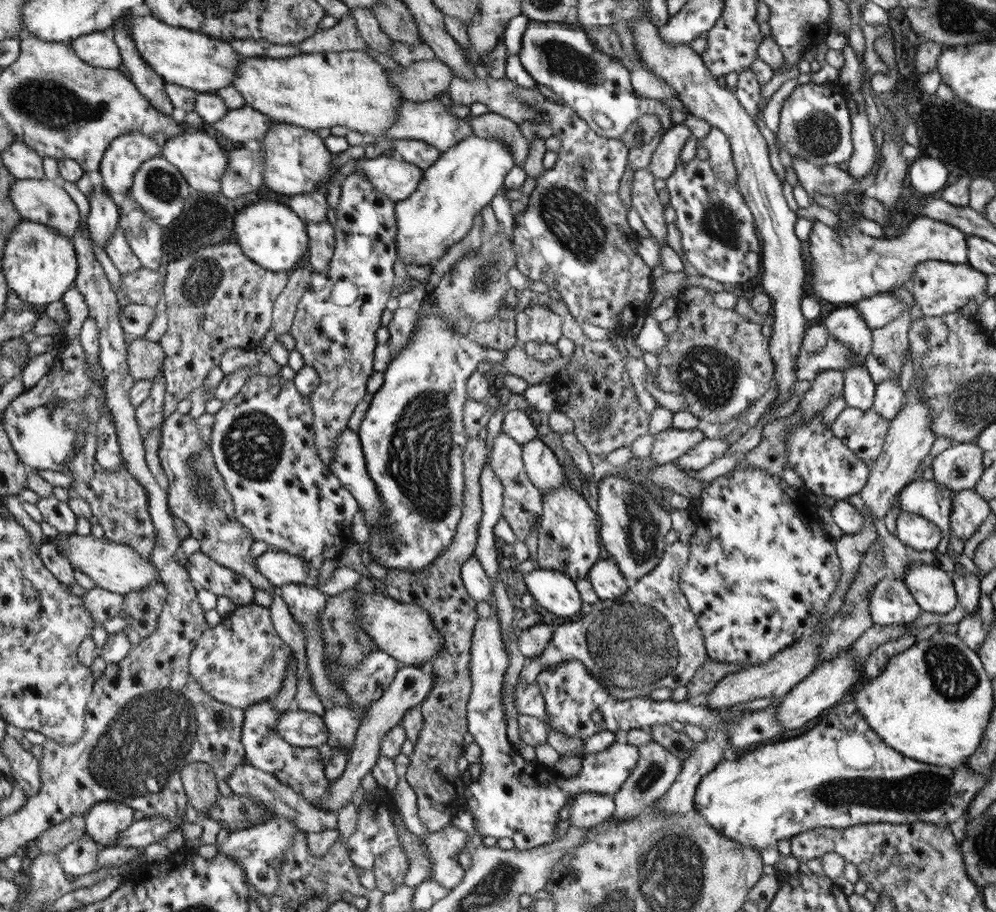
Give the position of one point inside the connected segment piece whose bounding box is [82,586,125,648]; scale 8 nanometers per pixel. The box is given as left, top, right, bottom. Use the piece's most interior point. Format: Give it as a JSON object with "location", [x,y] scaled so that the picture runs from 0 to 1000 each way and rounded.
{"location":[103,662]}

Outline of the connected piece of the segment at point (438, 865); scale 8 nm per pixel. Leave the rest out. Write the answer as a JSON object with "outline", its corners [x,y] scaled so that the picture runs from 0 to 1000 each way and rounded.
{"outline":[[[450,905],[440,912],[419,918],[433,943],[430,964],[438,964],[444,971],[454,976],[465,964],[467,954],[460,944],[460,938],[473,916],[459,906]]]}

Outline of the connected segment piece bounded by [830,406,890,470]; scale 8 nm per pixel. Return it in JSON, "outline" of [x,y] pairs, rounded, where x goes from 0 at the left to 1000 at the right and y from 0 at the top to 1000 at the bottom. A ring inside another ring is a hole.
{"outline":[[[849,445],[833,468],[837,478],[844,481],[874,515],[886,497],[894,461],[887,458],[878,446],[866,451]]]}

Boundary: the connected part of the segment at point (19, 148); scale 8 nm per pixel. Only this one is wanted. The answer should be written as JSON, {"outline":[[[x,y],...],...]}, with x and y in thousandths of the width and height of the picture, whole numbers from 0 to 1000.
{"outline":[[[13,157],[3,168],[3,178],[17,197],[42,196],[42,172],[26,157]]]}

